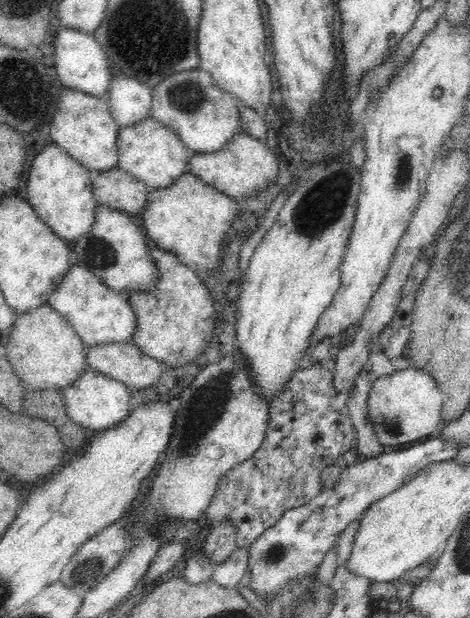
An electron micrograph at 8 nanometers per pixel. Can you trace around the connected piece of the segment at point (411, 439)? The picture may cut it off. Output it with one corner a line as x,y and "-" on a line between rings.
409,366
392,375
372,380
368,395
368,421
372,422
374,436
382,447
400,449
436,435
444,421
441,419
443,393
428,372

